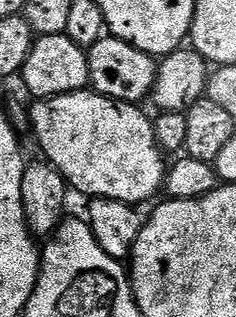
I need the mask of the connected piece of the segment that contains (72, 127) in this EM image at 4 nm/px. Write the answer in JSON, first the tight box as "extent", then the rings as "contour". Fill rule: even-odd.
{"extent":[31,88,166,204],"contour":[[[91,88],[73,94],[42,98],[31,104],[32,130],[44,153],[41,155],[56,167],[56,171],[75,193],[77,190],[80,194],[88,194],[89,199],[109,198],[129,204],[148,202],[156,193],[161,193],[166,173],[166,155],[154,136],[152,118],[144,115],[139,105],[115,102]]]}

